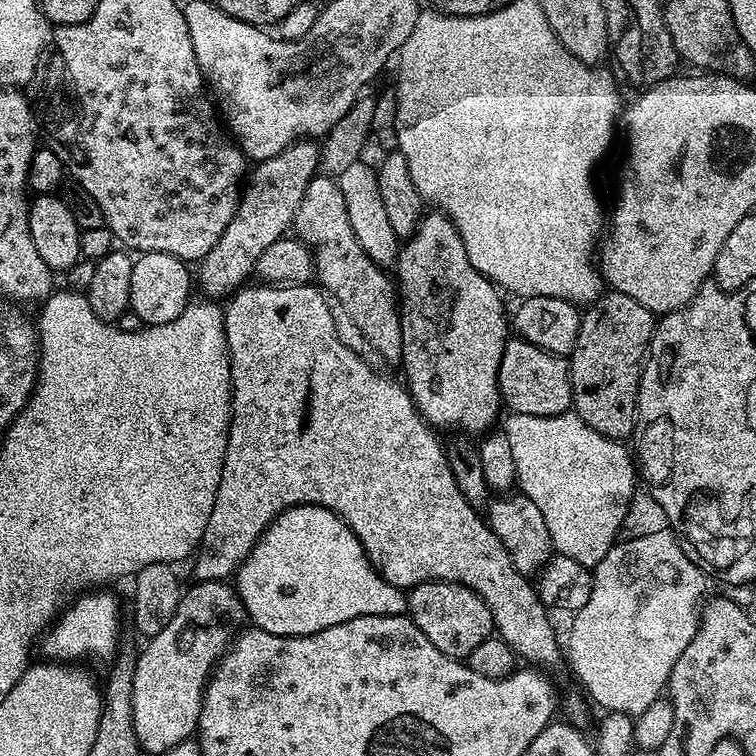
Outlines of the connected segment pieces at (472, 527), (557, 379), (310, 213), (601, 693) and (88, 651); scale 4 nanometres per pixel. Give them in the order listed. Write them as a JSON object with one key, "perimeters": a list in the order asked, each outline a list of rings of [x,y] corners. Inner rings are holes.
{"perimeters":[[[[263,282],[249,283],[247,286],[237,288],[232,293],[230,299],[227,301],[224,308],[224,329],[226,330],[226,342],[228,343],[228,361],[230,362],[230,374],[232,375],[232,421],[228,427],[228,445],[226,446],[226,458],[222,466],[222,478],[218,482],[218,494],[214,498],[214,510],[210,510],[210,522],[206,522],[206,530],[200,539],[200,547],[195,553],[194,561],[196,560],[196,577],[197,581],[201,580],[223,580],[227,581],[229,578],[235,577],[236,571],[242,566],[242,562],[250,554],[250,550],[254,548],[256,543],[260,541],[261,534],[268,529],[273,522],[278,518],[278,514],[282,514],[287,508],[293,508],[296,504],[317,504],[318,506],[330,510],[334,514],[338,514],[350,526],[350,530],[354,530],[354,534],[359,538],[362,546],[366,550],[368,560],[376,567],[376,571],[380,573],[380,577],[386,582],[390,582],[396,588],[411,590],[418,584],[427,584],[430,580],[445,580],[451,584],[464,584],[470,590],[474,590],[474,594],[478,594],[486,602],[486,606],[492,615],[493,629],[498,633],[501,640],[505,640],[516,653],[521,661],[527,662],[532,666],[544,666],[540,664],[556,664],[562,660],[562,640],[556,637],[556,628],[552,625],[550,617],[550,609],[544,605],[540,600],[540,595],[536,593],[536,585],[529,577],[522,575],[520,571],[514,566],[514,562],[510,562],[510,554],[506,554],[506,546],[502,546],[502,542],[498,542],[498,538],[493,534],[492,527],[488,525],[487,519],[477,509],[470,506],[470,502],[466,502],[466,498],[462,498],[462,490],[458,490],[458,482],[454,482],[454,474],[450,474],[450,466],[448,465],[448,454],[445,445],[440,444],[440,440],[435,436],[437,433],[433,431],[429,423],[424,420],[419,410],[416,408],[415,402],[407,387],[399,380],[391,380],[388,376],[383,376],[380,372],[375,372],[358,353],[352,348],[347,348],[344,345],[344,340],[340,337],[340,332],[336,329],[336,320],[332,317],[333,305],[330,303],[329,297],[315,283],[310,284],[266,284]]],[[[519,338],[509,339],[502,350],[497,384],[503,407],[509,413],[556,416],[567,413],[572,408],[572,373],[569,361]]],[[[323,174],[312,177],[296,211],[294,232],[312,251],[316,263],[315,279],[319,287],[334,300],[336,296],[335,303],[340,303],[352,315],[353,322],[360,327],[369,346],[382,359],[399,361],[403,336],[400,329],[397,285],[393,277],[385,269],[370,262],[362,246],[358,246],[358,238],[354,238],[354,229],[350,226],[350,218],[346,218],[346,198],[342,198],[339,183],[333,177],[332,180]]],[[[672,530],[659,532],[658,534],[642,534],[641,536],[624,538],[613,544],[612,548],[607,551],[605,558],[602,558],[602,562],[598,562],[593,568],[590,599],[582,606],[581,610],[573,613],[568,640],[566,636],[566,660],[572,663],[572,672],[580,679],[581,686],[585,688],[583,691],[586,693],[587,699],[591,703],[593,700],[598,707],[604,708],[600,710],[605,713],[621,712],[633,718],[640,716],[642,710],[646,710],[646,706],[650,706],[650,702],[661,699],[662,693],[668,687],[670,670],[674,670],[674,662],[678,662],[682,650],[686,650],[686,646],[690,646],[690,638],[694,638],[696,627],[700,625],[698,609],[705,603],[706,597],[709,595],[709,593],[707,594],[708,582],[710,582],[709,577],[686,556]]],[[[89,590],[76,597],[75,601],[68,605],[63,612],[60,613],[58,619],[45,631],[42,639],[39,641],[38,648],[45,652],[47,659],[52,662],[80,662],[83,656],[97,656],[98,659],[107,661],[109,658],[116,655],[116,646],[121,639],[122,633],[120,633],[120,604],[116,601],[116,596],[112,590]]]]}

